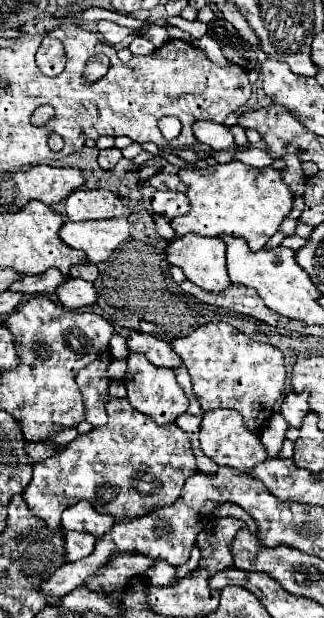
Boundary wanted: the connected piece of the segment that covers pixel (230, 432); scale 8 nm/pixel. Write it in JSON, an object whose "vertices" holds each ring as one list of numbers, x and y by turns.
{"vertices":[[228,409,208,411,204,415,200,429,200,447,204,455,210,457,216,465,232,467,238,471,250,471,252,467,268,459,266,447,260,441,260,433,246,429,246,425,242,423,242,415,238,411,228,411]]}

